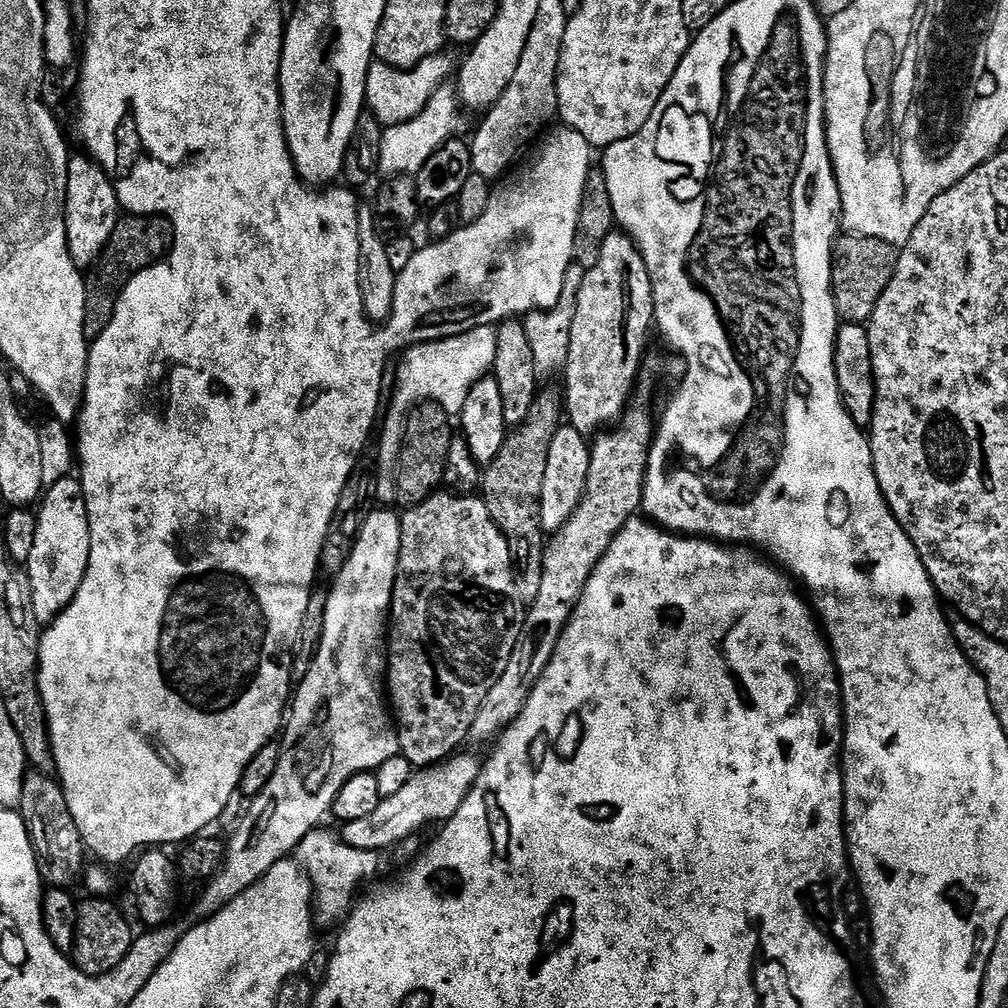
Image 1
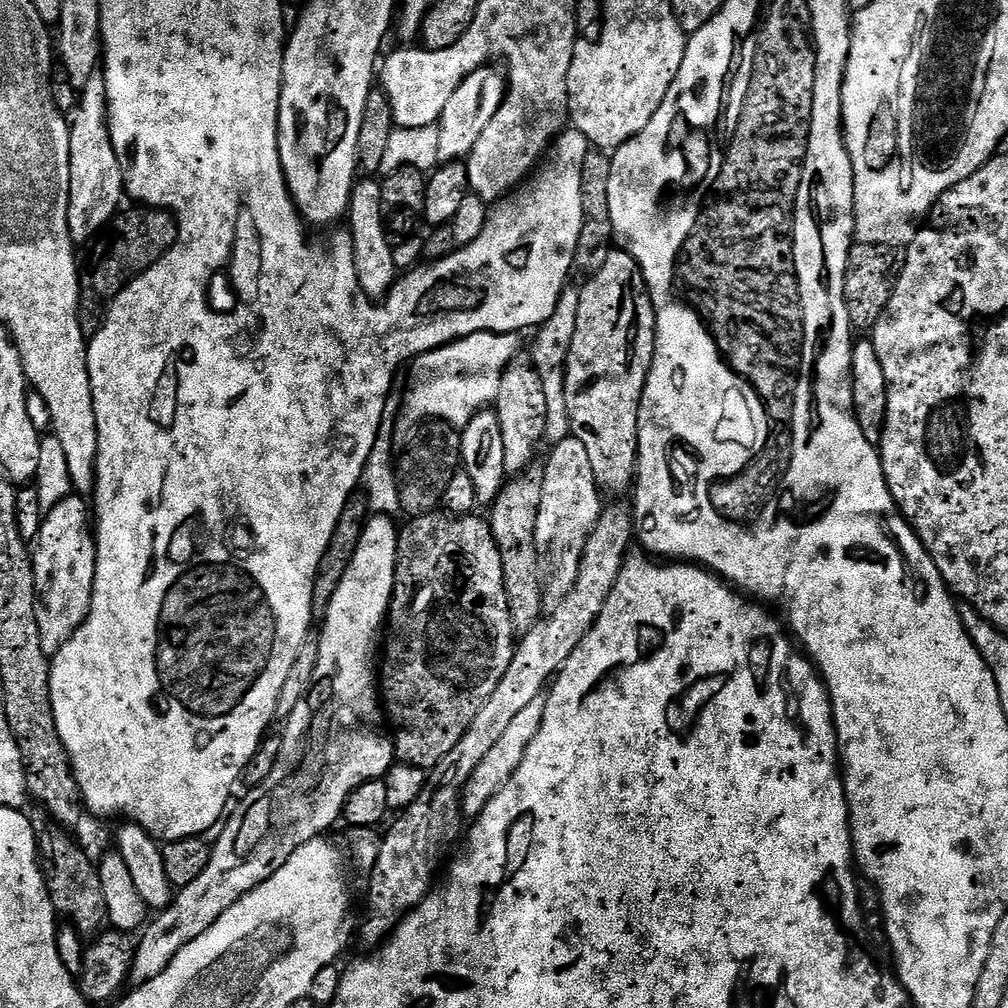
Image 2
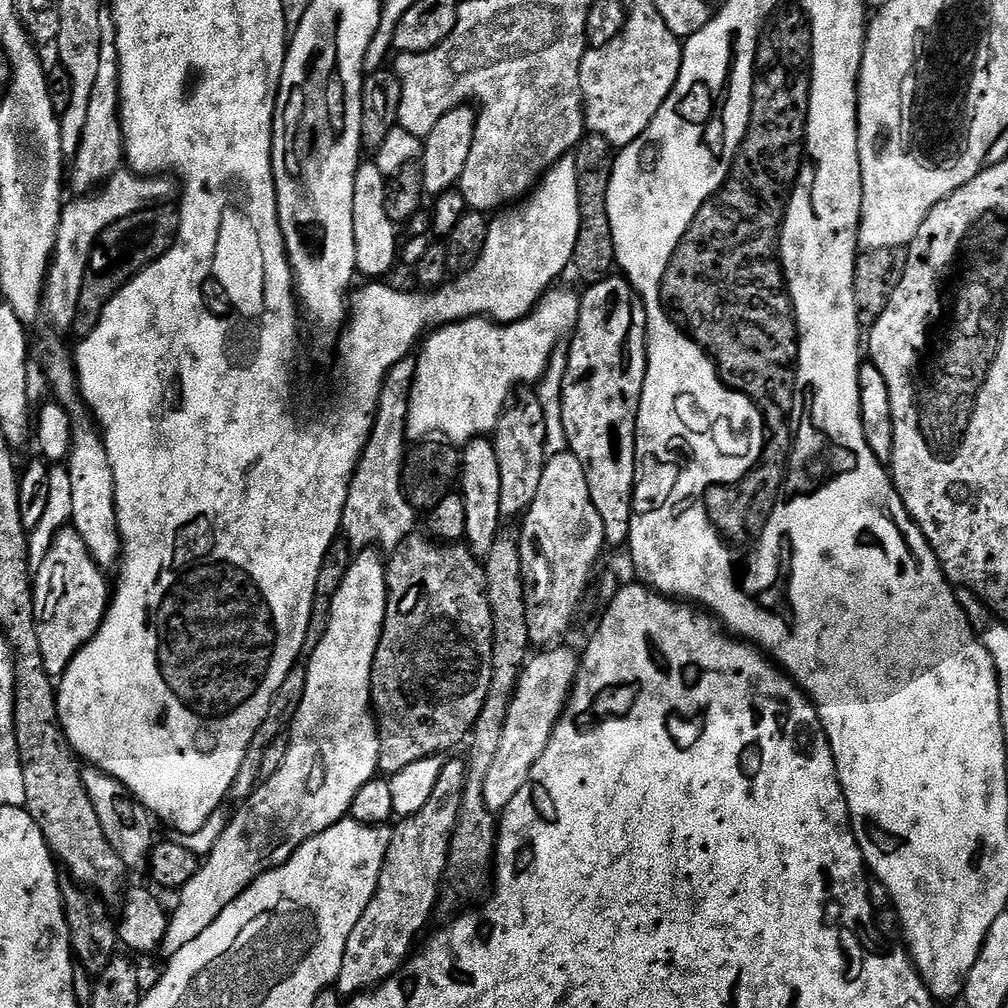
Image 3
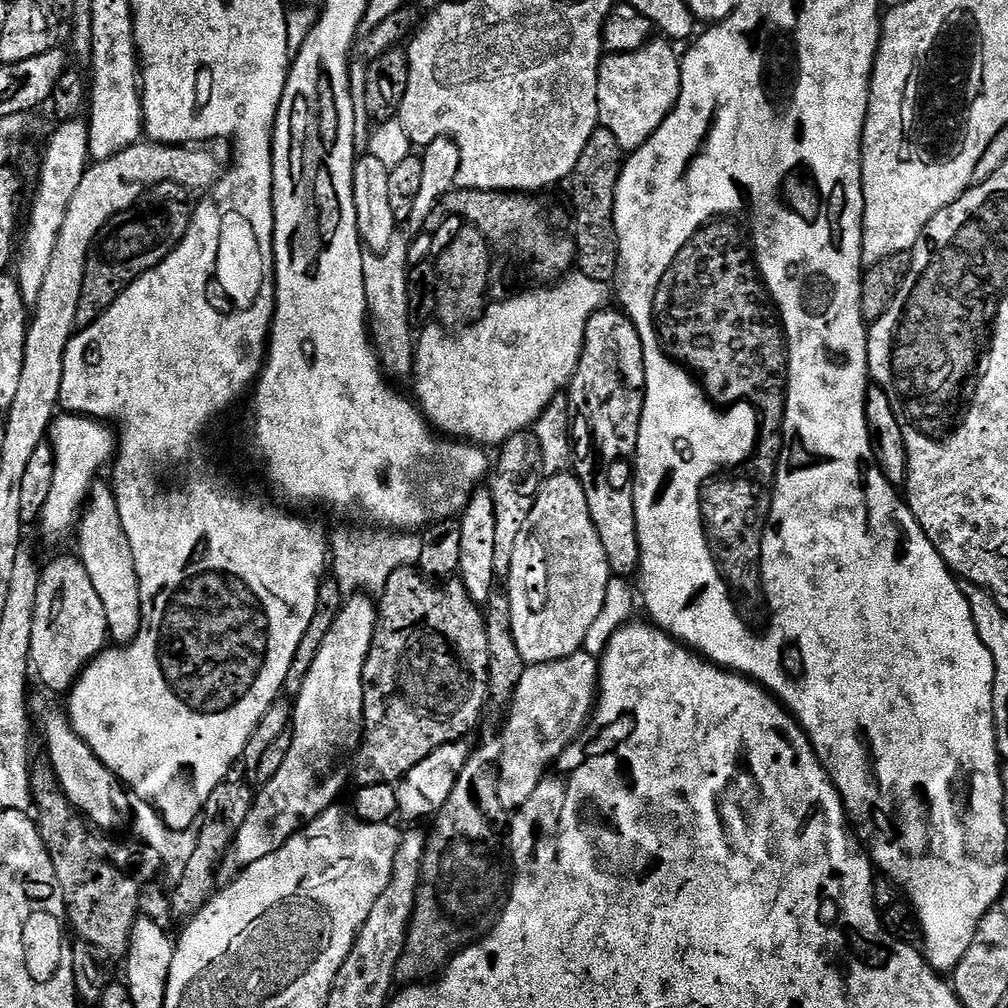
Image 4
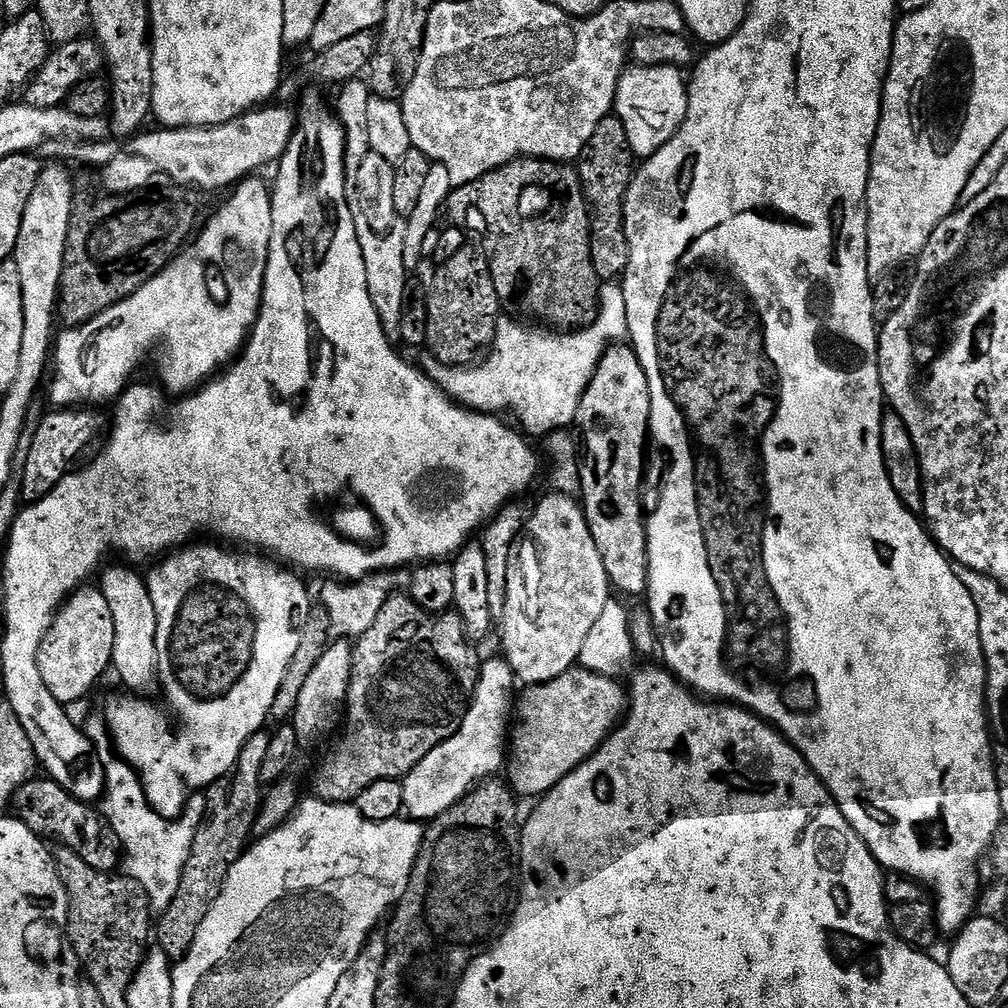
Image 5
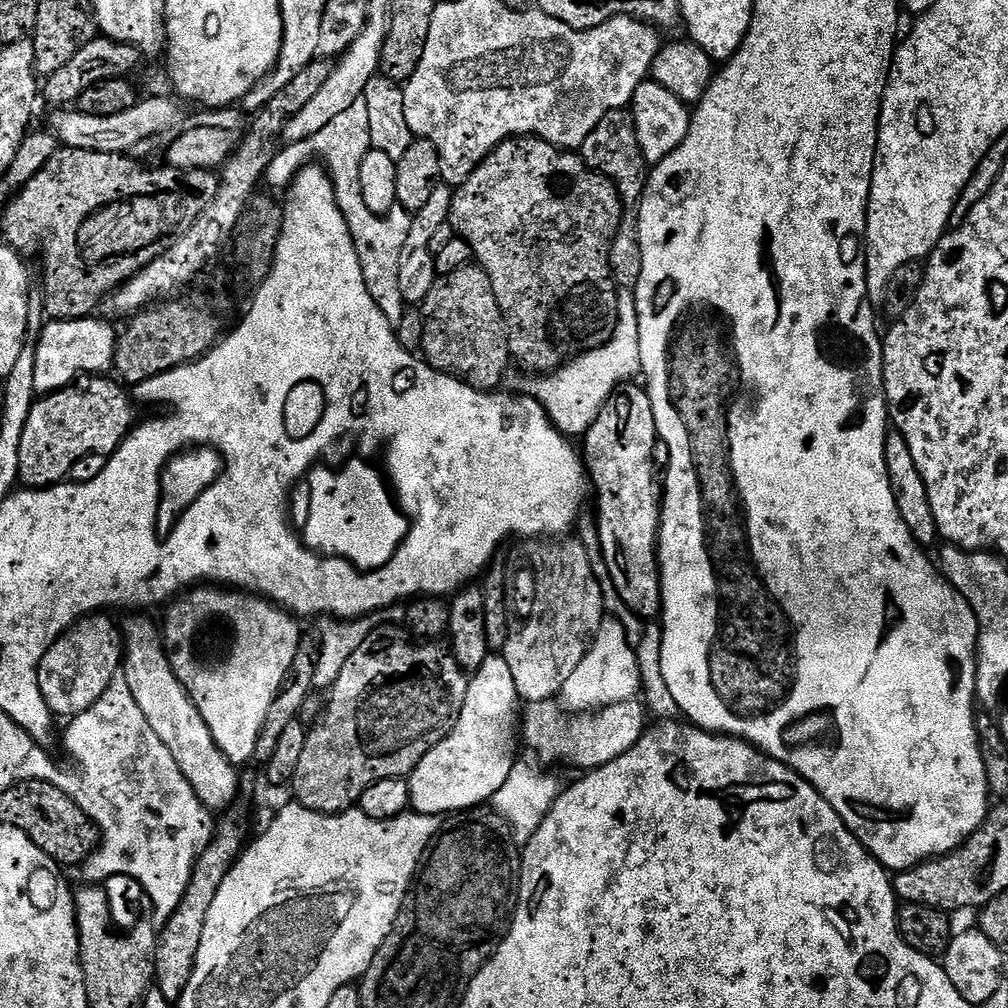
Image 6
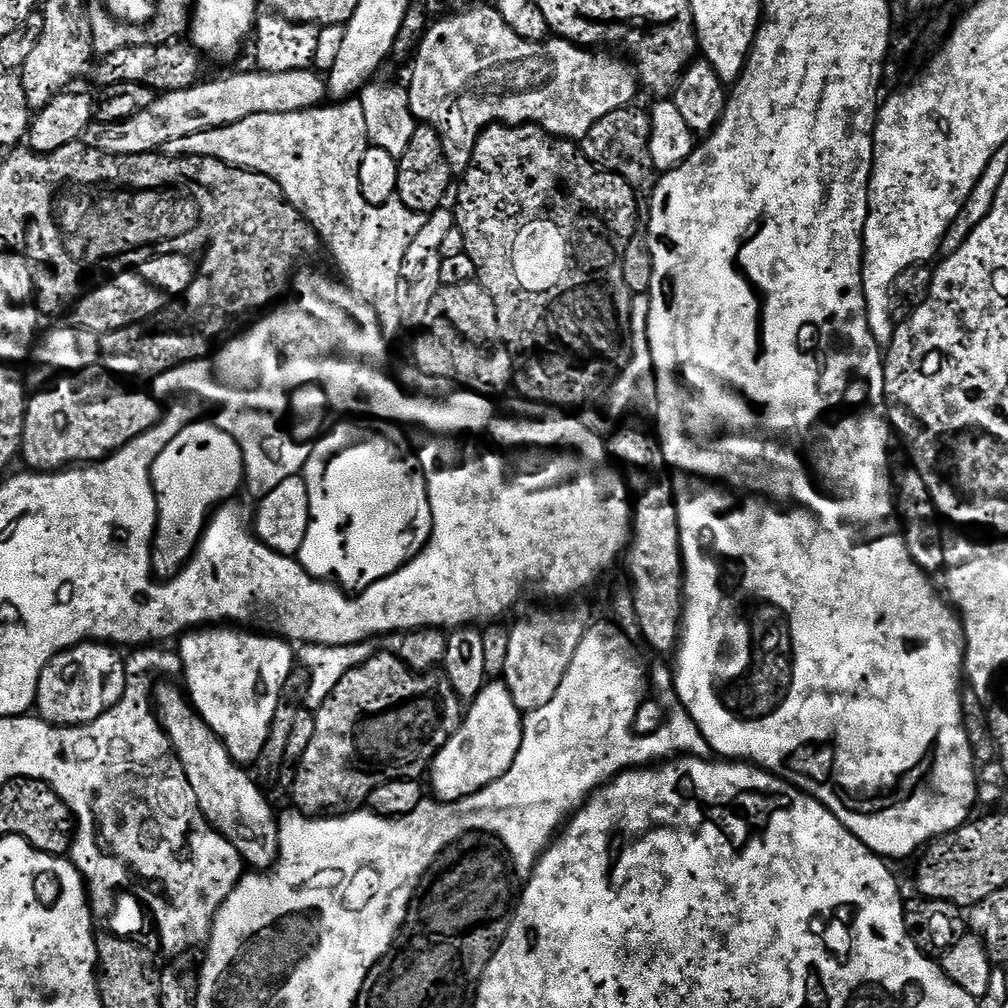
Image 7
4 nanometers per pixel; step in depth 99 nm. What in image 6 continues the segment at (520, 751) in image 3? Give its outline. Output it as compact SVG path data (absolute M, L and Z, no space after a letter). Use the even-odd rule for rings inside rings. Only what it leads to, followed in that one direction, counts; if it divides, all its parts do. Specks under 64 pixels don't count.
M637 698L610 704L597 712L569 714L556 700L534 702L522 712L522 740L536 751L536 756L546 763L555 760L573 760L580 770L600 768L614 762L644 737L650 724L650 713L643 699Z

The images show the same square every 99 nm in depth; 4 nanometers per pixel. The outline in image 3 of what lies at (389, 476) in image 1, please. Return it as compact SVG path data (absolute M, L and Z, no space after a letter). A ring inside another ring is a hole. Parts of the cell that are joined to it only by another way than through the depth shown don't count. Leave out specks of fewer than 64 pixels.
M560 287L545 292L532 307L529 316L523 316L512 324L498 324L487 318L459 320L456 324L437 327L423 341L416 356L416 377L408 399L406 436L409 441L423 442L429 438L439 438L450 445L463 446L495 433L500 416L510 403L512 388L532 386L537 379L536 384L549 371L548 363L552 360L556 343L575 329L580 313L580 296Z

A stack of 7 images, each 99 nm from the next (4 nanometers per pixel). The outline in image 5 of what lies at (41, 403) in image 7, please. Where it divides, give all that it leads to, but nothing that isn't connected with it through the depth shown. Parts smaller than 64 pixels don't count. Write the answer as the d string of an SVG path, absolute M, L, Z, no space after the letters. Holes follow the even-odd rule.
M52 410L27 441L28 453L22 458L22 471L18 476L20 495L28 504L37 504L59 486L68 475L72 464L84 452L92 436L100 432L100 416L96 410Z

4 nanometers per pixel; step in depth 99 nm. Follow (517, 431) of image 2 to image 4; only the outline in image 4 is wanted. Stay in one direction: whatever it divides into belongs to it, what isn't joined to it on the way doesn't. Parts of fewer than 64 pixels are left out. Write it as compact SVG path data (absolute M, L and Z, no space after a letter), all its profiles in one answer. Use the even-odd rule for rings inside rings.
M531 431L514 434L499 452L500 457L497 460L495 457L494 471L490 476L490 491L494 498L494 570L497 577L504 578L514 562L514 542L518 542L518 533L522 531L526 518L530 518L530 510L534 510L545 474L542 450L538 438Z

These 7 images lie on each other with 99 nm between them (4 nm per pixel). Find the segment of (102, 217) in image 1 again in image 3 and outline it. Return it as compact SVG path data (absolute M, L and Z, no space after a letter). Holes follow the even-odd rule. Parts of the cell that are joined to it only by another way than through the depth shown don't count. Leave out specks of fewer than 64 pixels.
M111 11L100 13L102 26L102 54L98 54L98 75L90 97L86 126L82 129L82 142L70 160L70 188L76 194L88 194L99 189L125 163L124 135L120 125L120 64L116 49L116 27Z

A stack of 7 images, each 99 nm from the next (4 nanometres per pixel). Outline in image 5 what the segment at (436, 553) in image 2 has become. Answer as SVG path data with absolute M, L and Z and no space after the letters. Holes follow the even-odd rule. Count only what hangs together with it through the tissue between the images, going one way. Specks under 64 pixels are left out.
M397 594L389 598L382 610L378 611L378 618L375 619L374 626L371 626L370 630L367 630L355 641L352 650L352 673L346 701L348 733L329 750L328 757L317 766L316 777L312 780L312 788L316 791L313 792L315 799L324 800L328 804L351 804L356 801L358 794L362 794L362 790L366 790L366 786L374 786L374 782L403 781L404 777L410 774L410 770L414 770L414 766L418 766L418 762L422 762L422 758L426 758L426 754L430 754L430 750L434 750L434 746L446 742L446 738L453 736L462 726L468 708L472 705L472 695L480 677L482 656L476 653L476 648L477 645L464 633L462 618L457 616L455 611L449 610L439 614L424 612L408 594Z

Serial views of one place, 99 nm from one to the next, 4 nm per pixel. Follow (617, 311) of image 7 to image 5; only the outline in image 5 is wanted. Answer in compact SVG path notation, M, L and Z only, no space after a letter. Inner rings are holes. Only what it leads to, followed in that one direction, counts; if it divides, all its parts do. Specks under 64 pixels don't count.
M531 158L511 160L474 182L453 187L446 216L447 212L451 227L476 235L475 243L488 260L501 305L517 308L521 317L537 316L541 325L552 330L583 330L596 321L602 281L590 258L594 213L584 197L580 173L571 163Z

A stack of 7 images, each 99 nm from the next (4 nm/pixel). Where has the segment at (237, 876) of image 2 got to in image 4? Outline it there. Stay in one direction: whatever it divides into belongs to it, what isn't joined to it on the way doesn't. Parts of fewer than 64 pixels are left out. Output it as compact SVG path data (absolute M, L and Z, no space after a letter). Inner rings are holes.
M367 594L349 595L344 601L344 609L338 614L334 626L330 626L330 634L326 634L326 642L322 642L322 650L318 650L318 658L314 658L314 666L310 666L310 674L306 674L306 682L299 696L295 697L292 710L290 731L292 745L290 754L286 754L286 762L282 762L282 770L270 778L257 791L256 800L252 803L250 814L246 814L246 822L242 822L242 830L234 838L224 861L220 863L218 873L221 881L235 880L241 872L246 871L258 858L266 858L266 854L274 854L293 834L307 825L309 820L316 820L328 808L337 803L340 791L350 784L350 772L340 768L344 759L351 757L360 747L364 739L364 683L362 674L366 666L366 658L372 649L372 639L376 629L377 605L373 597Z

